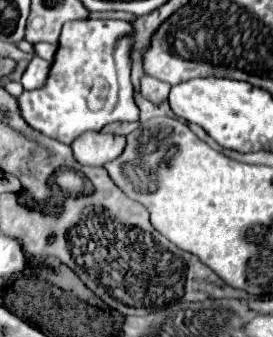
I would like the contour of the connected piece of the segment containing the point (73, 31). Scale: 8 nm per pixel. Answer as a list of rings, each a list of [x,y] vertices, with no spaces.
[[[68,21],[62,27],[60,47],[46,85],[38,91],[24,91],[18,97],[22,117],[28,125],[46,137],[70,145],[82,133],[100,131],[112,121],[136,121],[136,103],[130,83],[132,33],[134,27],[130,21]]]

